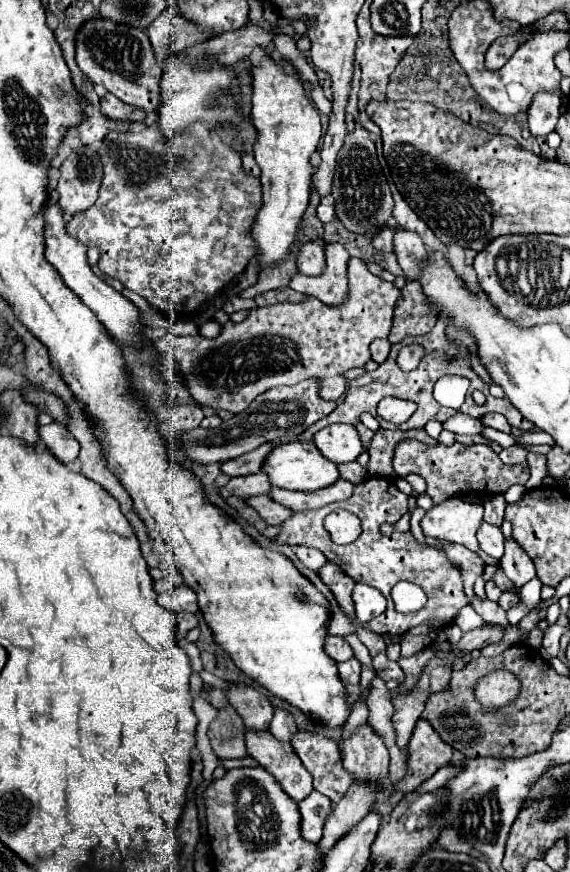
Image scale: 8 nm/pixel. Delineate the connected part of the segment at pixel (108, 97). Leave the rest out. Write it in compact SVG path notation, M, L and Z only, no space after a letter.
M106 93L100 101L102 105L102 113L112 117L112 119L128 119L128 121L142 121L142 117L146 115L144 109L134 109L132 105L124 105L124 101L120 101L118 97L114 97L112 93Z

